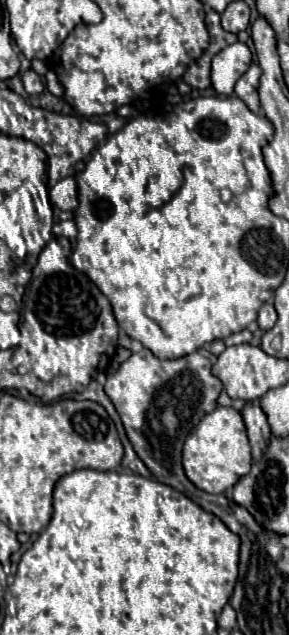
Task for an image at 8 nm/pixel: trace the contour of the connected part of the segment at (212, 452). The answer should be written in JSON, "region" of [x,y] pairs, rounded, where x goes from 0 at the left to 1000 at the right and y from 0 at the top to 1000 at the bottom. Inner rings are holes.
{"region":[[[747,643],[713,652],[685,671],[644,687],[630,706],[630,724],[644,750],[706,775],[768,778],[803,769],[837,750],[865,743],[865,699],[851,690],[851,671],[830,649],[810,643]]]}

